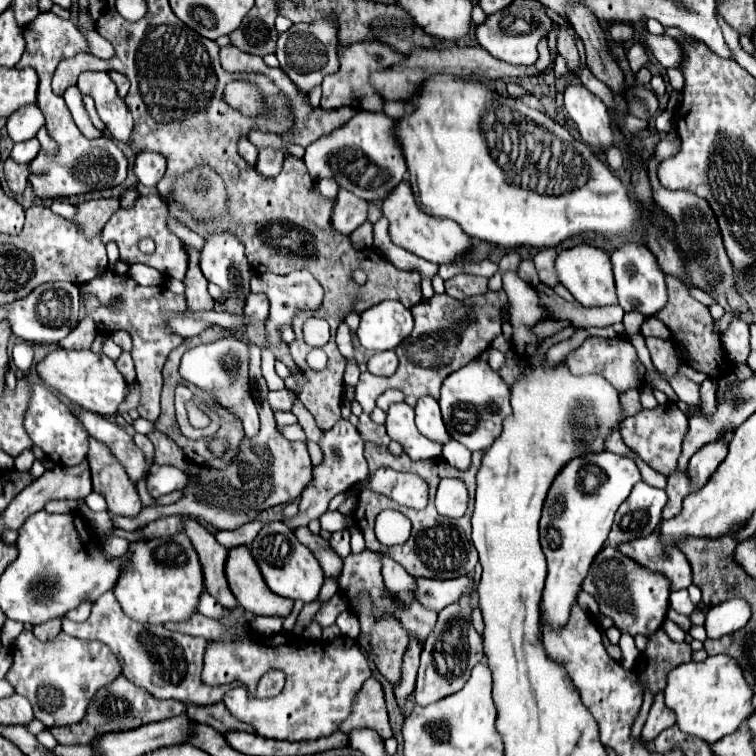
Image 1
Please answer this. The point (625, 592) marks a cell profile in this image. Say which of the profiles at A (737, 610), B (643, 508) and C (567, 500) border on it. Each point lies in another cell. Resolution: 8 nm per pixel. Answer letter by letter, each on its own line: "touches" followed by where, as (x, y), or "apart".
A: apart
B: touches (610, 546)
C: touches (589, 567)

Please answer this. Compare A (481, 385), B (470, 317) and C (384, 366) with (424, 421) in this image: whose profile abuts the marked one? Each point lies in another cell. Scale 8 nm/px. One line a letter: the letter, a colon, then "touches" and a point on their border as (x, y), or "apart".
A: touches (442, 419)
B: touches (424, 396)
C: apart

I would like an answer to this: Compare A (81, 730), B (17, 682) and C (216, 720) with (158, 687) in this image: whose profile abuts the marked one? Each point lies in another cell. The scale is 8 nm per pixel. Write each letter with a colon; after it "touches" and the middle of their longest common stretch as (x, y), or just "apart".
A: touches (152, 694)
B: touches (102, 643)
C: touches (203, 705)

